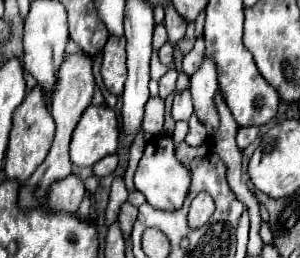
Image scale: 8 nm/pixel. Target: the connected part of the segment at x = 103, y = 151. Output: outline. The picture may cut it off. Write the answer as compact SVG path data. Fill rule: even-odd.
M105 104L90 105L74 128L70 160L74 166L94 166L100 158L114 154L120 144L119 118Z

